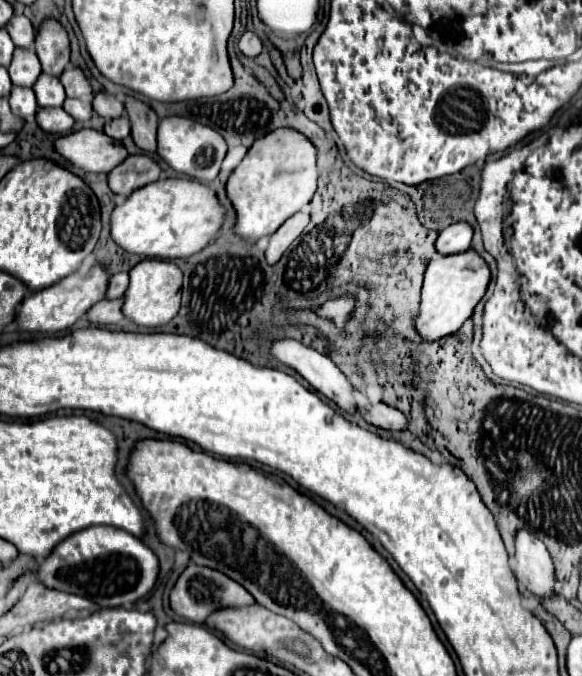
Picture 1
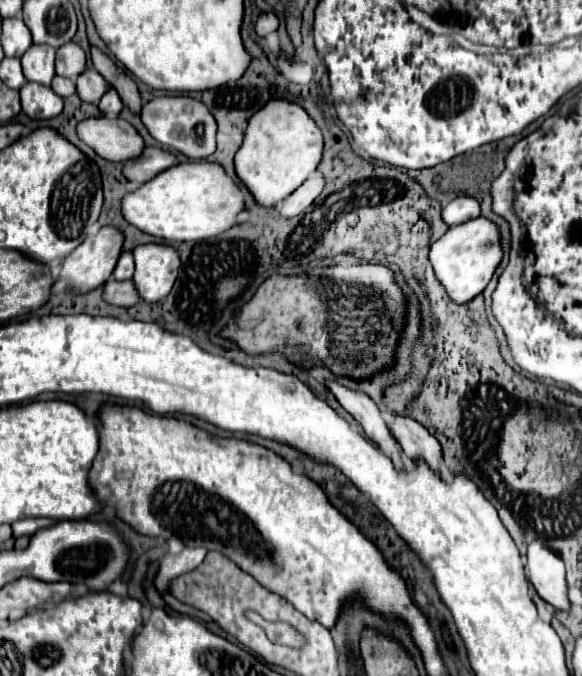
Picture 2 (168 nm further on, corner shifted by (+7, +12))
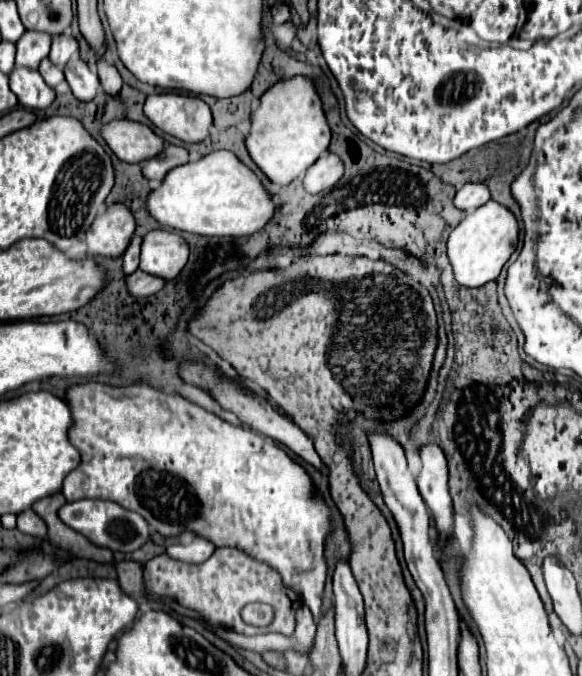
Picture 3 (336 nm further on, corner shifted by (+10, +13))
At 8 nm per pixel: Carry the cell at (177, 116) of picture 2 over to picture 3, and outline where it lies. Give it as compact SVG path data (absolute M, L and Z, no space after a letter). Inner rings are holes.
M173 93L149 95L143 111L157 129L185 143L201 143L209 135L211 111L199 97Z

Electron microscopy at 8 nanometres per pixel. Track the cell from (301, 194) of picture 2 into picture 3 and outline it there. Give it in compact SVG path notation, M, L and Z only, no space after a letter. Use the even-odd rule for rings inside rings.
M323 153L317 163L313 163L307 169L307 175L303 177L303 187L307 193L321 193L329 187L333 187L343 175L343 163L333 153Z

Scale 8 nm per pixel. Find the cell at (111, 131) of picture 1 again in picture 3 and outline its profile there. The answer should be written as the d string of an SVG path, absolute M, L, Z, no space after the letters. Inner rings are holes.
M101 57L97 63L99 63L99 81L101 81L103 91L105 91L107 95L111 95L111 97L119 95L123 81L121 81L117 69L115 69L111 63L107 63L105 57Z

